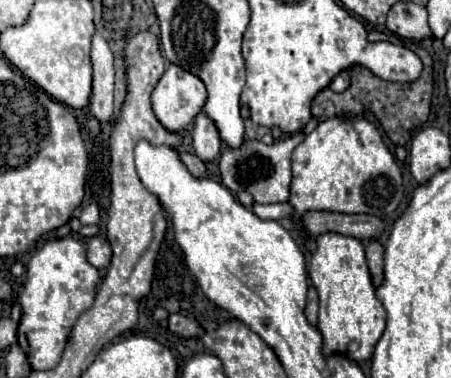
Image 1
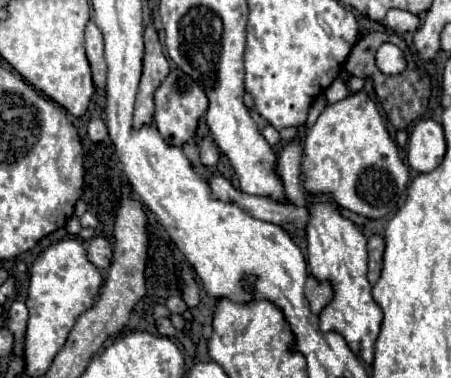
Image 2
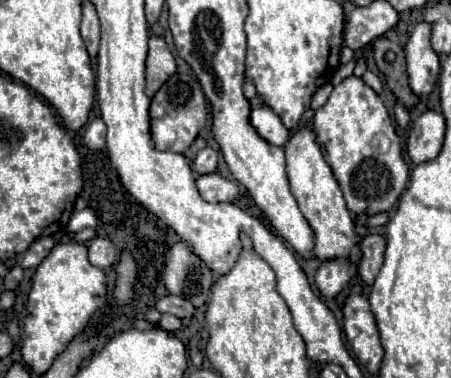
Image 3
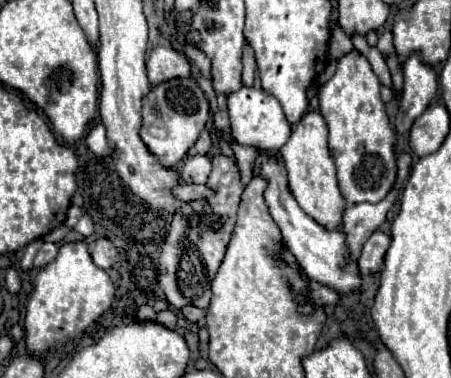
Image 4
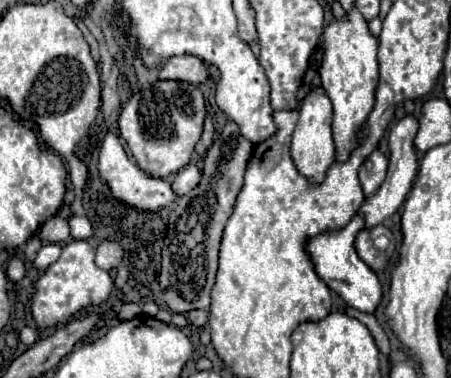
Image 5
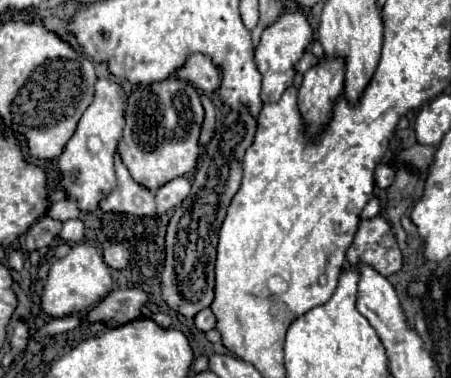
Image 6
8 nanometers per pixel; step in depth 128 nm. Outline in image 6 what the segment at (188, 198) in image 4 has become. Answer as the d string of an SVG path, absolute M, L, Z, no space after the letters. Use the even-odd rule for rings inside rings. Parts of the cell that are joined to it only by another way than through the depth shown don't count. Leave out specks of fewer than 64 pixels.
M116 156L116 188L100 202L102 212L118 212L118 214L132 214L132 216L154 216L154 192L140 188L124 168L122 160Z

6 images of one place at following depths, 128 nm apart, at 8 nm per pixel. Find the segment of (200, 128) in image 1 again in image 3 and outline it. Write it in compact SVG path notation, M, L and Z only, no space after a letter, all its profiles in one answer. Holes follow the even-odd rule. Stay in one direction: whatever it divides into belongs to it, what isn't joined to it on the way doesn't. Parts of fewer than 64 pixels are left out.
M202 148L194 158L194 172L196 174L212 174L216 172L218 154L212 148Z

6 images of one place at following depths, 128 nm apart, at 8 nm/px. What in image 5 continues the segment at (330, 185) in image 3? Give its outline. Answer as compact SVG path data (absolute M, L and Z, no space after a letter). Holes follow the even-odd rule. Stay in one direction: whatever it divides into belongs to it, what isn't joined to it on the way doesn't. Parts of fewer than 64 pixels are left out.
M322 86L312 88L300 104L300 118L296 122L296 130L292 136L292 158L300 172L308 176L312 182L320 184L324 180L326 170L334 160L334 138L332 138L332 102Z

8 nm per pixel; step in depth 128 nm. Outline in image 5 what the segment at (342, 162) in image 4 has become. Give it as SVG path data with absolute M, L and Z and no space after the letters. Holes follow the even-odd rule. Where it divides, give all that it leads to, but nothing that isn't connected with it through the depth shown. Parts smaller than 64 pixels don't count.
M352 8L346 12L346 20L334 20L324 28L324 42L322 42L324 58L318 68L322 86L328 92L332 106L334 106L334 142L336 152L342 160L348 158L348 152L356 146L356 132L362 128L364 120L368 118L370 110L374 108L376 84L378 84L378 38L370 32L366 18ZM374 150L360 168L360 184L366 196L376 194L376 190L386 178L386 172L388 172L388 158L380 150Z

